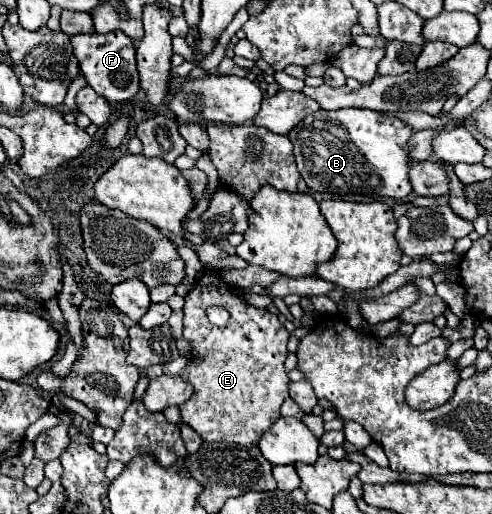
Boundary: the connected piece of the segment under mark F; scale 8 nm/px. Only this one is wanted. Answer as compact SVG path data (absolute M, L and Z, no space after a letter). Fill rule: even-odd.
M115 30L109 34L77 34L77 36L71 36L69 40L73 46L75 58L79 60L79 70L83 72L89 86L99 96L103 96L109 102L125 102L139 92L135 44L125 32Z

